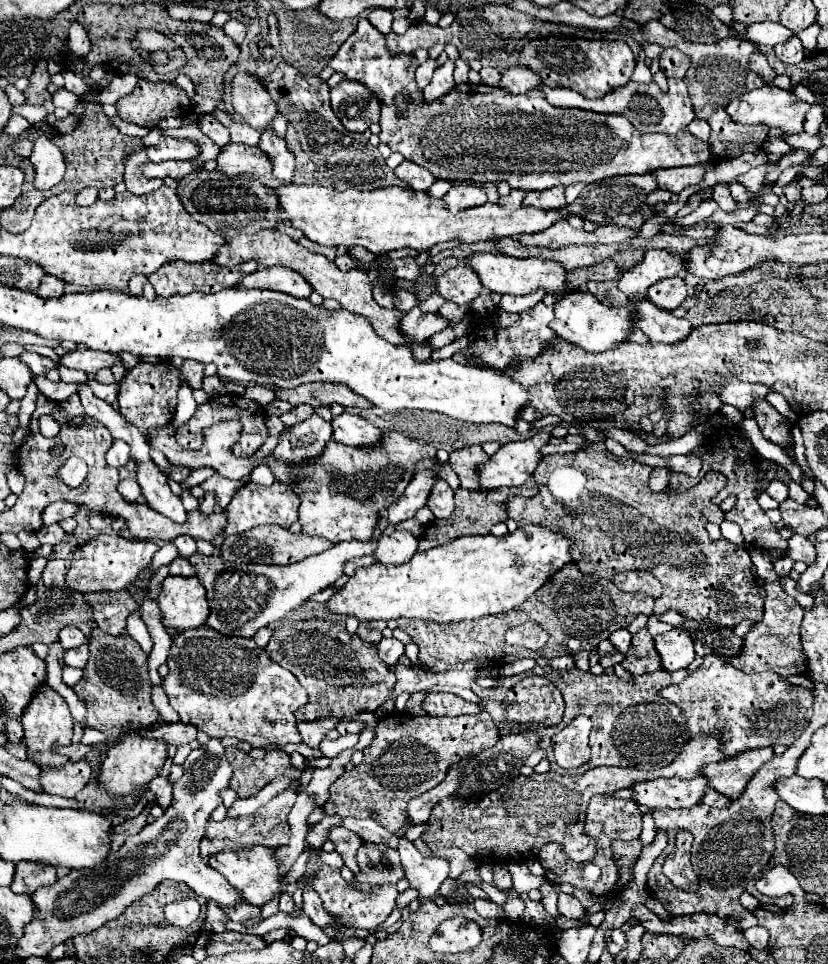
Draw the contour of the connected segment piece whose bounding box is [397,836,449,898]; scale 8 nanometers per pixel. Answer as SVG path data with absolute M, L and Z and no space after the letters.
M405 836L399 838L397 850L401 854L405 876L411 888L419 890L423 898L433 898L441 882L449 878L449 860L447 858L425 858L413 846L413 842L409 842Z

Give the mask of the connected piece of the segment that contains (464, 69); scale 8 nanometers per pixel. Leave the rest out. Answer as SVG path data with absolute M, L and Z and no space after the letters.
M457 60L455 62L455 84L459 86L459 84L465 84L465 82L469 82L469 78L467 78L467 72L469 72L469 66L467 66L467 62L465 60Z

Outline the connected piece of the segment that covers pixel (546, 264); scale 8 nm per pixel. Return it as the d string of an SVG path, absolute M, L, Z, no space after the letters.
M475 252L473 256L467 258L467 264L473 268L473 272L479 276L481 284L489 288L491 292L497 294L531 294L535 288L547 288L547 292L563 292L567 284L567 272L563 270L561 264L549 262L549 260L539 260L539 258L511 258L505 254L481 254Z

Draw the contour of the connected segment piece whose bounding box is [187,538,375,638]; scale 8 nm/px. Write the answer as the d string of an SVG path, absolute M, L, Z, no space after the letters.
M375 538L369 542L339 542L323 554L311 556L303 562L291 566L257 566L257 564L227 564L219 556L193 554L187 560L197 568L197 578L207 590L209 618L207 626L225 634L253 638L259 628L269 626L271 622L283 618L293 608L301 606L307 598L331 586L337 578L343 576L343 564L351 558L367 556L375 552Z

